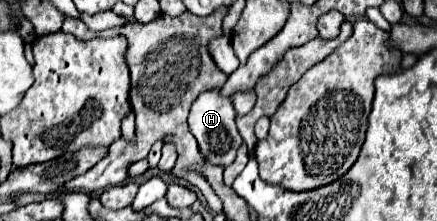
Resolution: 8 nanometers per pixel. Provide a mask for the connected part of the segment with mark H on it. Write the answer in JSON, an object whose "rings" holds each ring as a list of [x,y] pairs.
{"rings":[[[205,91],[203,95],[199,95],[199,99],[195,99],[195,103],[191,107],[187,123],[189,123],[191,133],[195,135],[195,139],[199,143],[199,153],[205,155],[205,159],[211,165],[227,167],[235,159],[235,153],[241,145],[241,135],[239,135],[237,125],[235,125],[233,103],[229,97],[221,95],[221,91]]]}

